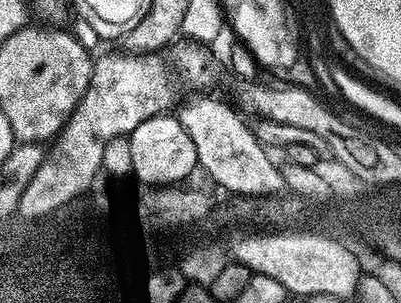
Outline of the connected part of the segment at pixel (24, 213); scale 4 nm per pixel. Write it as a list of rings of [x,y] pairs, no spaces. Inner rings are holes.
[[[120,51],[121,53],[109,53],[106,57],[97,57],[93,63],[91,83],[83,95],[83,99],[73,108],[73,114],[69,116],[65,126],[61,128],[55,140],[48,146],[43,163],[39,171],[27,183],[27,191],[19,199],[16,212],[22,218],[45,218],[49,213],[55,213],[56,209],[63,207],[71,199],[75,199],[90,190],[97,177],[102,172],[101,160],[103,159],[103,147],[111,143],[116,137],[128,137],[147,119],[170,112],[177,101],[177,77],[169,66],[169,61],[160,52],[134,53],[132,51]]]

